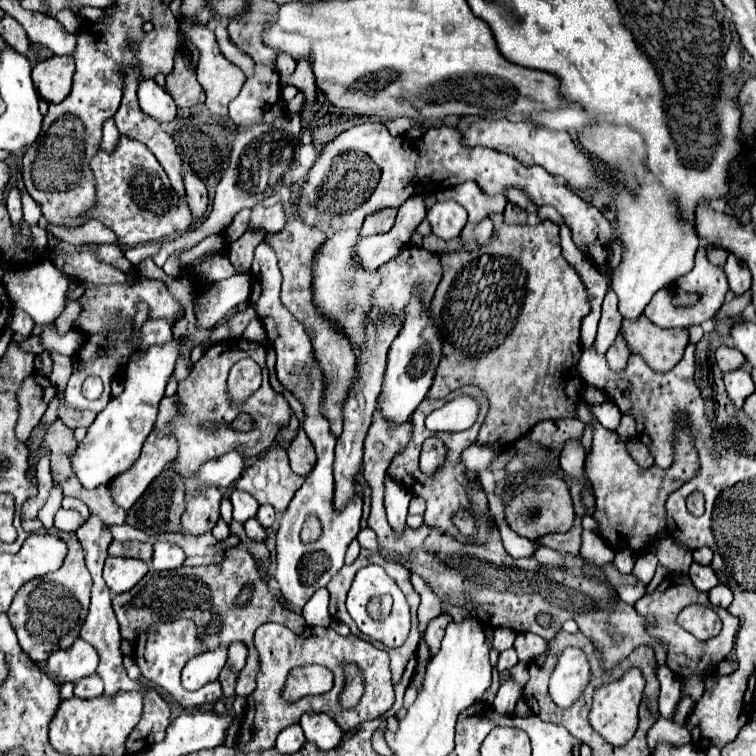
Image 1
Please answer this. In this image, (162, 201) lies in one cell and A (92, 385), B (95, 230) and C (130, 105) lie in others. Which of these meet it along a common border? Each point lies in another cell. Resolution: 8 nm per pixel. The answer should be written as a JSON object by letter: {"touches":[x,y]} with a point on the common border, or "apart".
{"A":"apart","B":{"touches":[98,223]},"C":{"touches":[157,160]}}

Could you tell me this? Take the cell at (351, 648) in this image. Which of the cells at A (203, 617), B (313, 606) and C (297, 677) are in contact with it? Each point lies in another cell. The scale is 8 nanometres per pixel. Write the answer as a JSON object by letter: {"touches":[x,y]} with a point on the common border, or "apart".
{"A":{"touches":[257,649]},"B":{"touches":[318,625]},"C":{"touches":[309,695]}}

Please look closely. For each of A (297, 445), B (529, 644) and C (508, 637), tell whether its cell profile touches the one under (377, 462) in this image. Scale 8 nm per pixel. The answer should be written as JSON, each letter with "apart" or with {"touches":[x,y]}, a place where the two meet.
{"A":"apart","B":{"touches":[535,634]},"C":{"touches":[505,627]}}

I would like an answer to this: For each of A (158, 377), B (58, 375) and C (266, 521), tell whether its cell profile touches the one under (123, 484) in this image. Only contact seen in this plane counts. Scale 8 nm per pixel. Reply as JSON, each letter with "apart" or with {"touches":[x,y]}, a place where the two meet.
{"A":{"touches":[136,460]},"B":"apart","C":"apart"}

